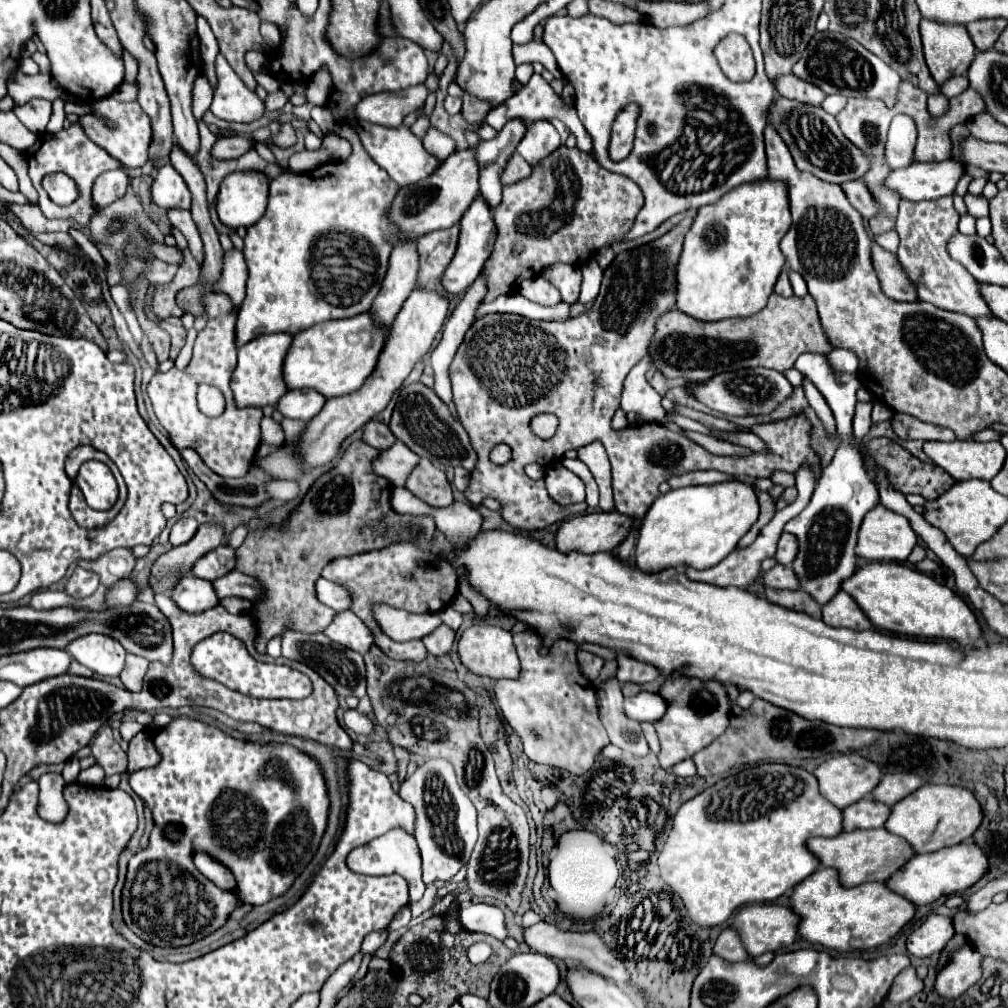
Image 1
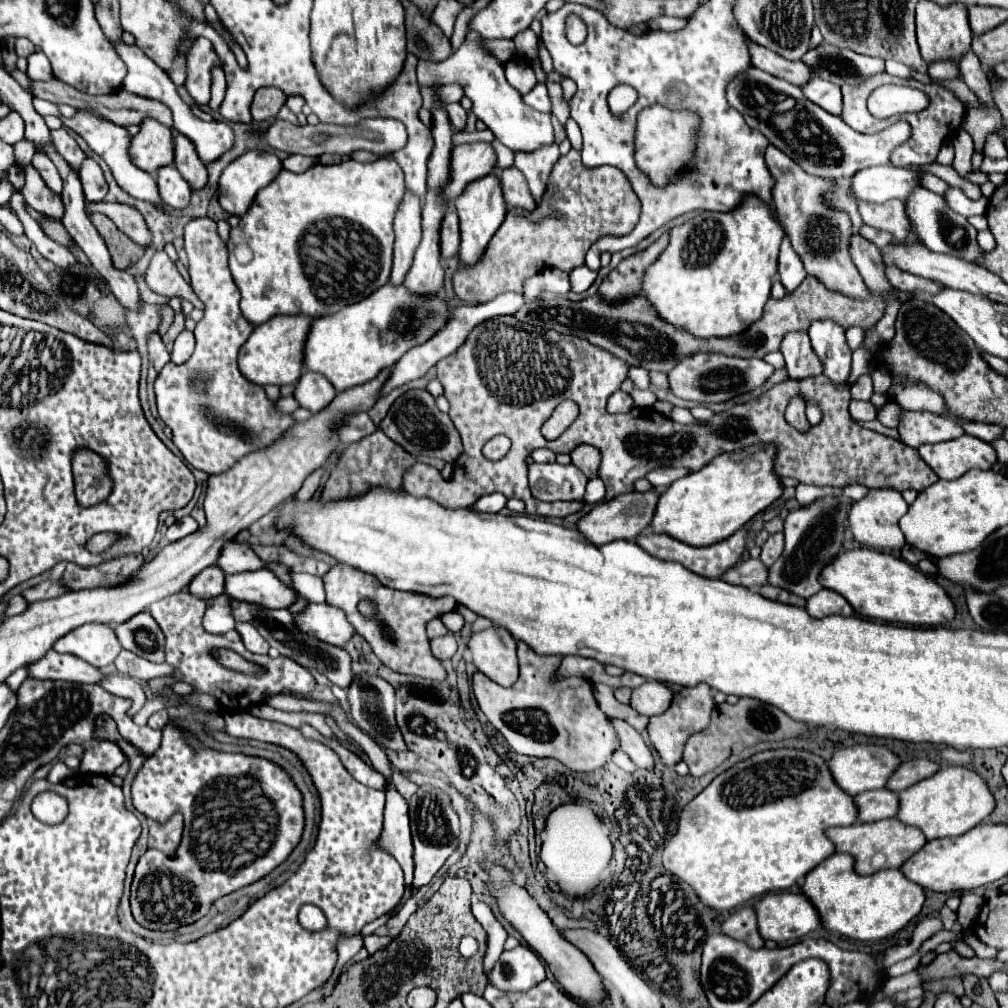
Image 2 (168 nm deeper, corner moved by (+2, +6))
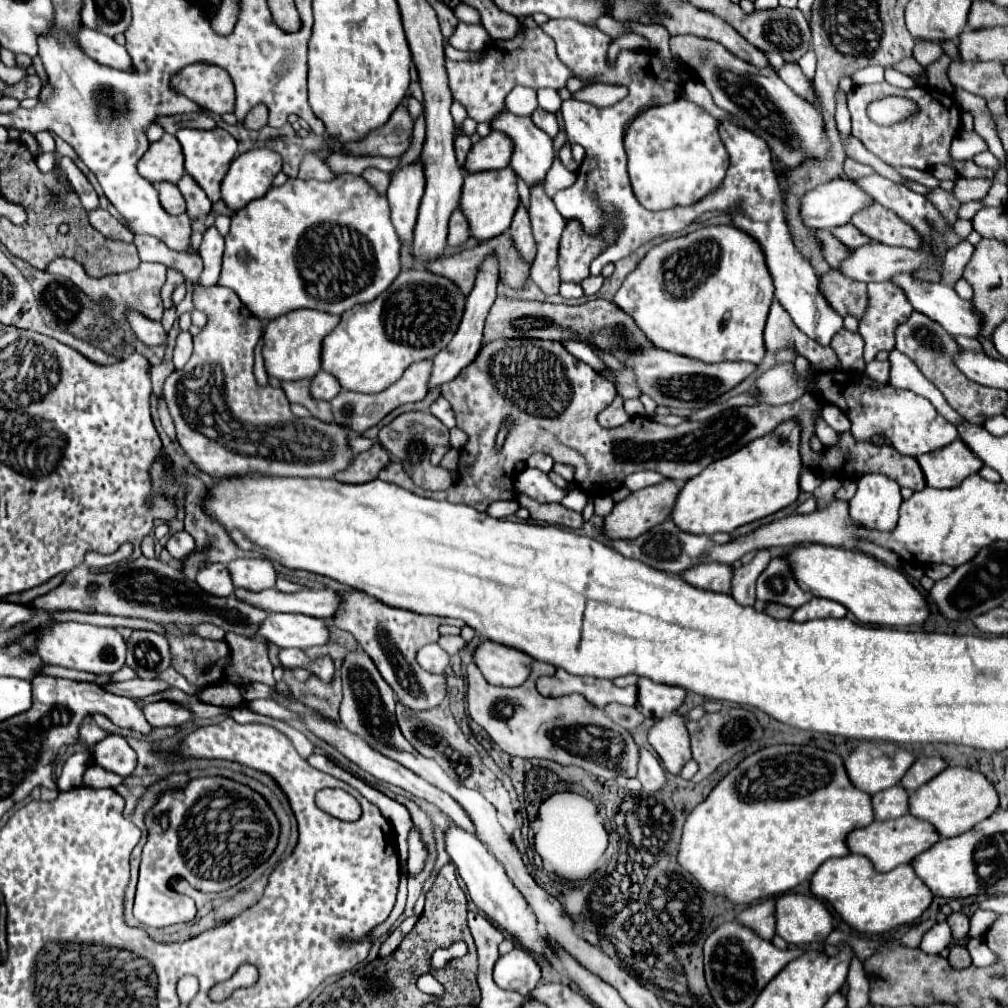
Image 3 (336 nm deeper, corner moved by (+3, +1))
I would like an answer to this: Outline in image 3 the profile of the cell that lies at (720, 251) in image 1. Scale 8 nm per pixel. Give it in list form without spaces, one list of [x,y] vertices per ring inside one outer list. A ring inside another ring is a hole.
[[[708,225],[684,237],[666,239],[652,247],[638,267],[624,279],[612,301],[632,315],[636,325],[658,349],[688,355],[704,363],[760,363],[766,355],[764,325],[772,299],[774,283],[768,265],[764,263],[760,243],[756,243],[756,239],[750,235],[744,235],[744,231],[734,225]]]

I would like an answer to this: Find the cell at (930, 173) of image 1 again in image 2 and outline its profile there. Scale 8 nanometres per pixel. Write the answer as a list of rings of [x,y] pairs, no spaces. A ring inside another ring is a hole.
[[[869,166],[865,170],[859,170],[851,178],[851,196],[857,202],[871,202],[871,204],[883,204],[891,198],[905,200],[905,194],[913,190],[917,184],[919,170],[909,168],[897,168],[897,166]]]

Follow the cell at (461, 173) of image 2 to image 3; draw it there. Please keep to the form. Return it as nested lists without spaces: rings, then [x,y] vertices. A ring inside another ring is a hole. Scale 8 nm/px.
[[[492,131],[488,137],[472,145],[464,163],[464,171],[480,173],[480,171],[504,169],[510,163],[510,155],[512,155],[510,139],[498,131]]]

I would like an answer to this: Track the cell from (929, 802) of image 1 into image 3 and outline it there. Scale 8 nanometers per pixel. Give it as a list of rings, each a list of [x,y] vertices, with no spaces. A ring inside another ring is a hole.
[[[946,767],[940,775],[916,789],[910,799],[910,815],[928,821],[940,833],[940,837],[954,837],[970,831],[976,823],[988,819],[998,809],[998,793],[992,783],[976,771],[964,767]]]

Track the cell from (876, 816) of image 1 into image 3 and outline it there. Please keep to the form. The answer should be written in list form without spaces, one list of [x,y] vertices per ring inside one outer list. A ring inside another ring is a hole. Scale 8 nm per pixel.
[[[900,785],[884,789],[872,795],[872,809],[874,809],[876,821],[898,819],[908,811],[908,793]]]

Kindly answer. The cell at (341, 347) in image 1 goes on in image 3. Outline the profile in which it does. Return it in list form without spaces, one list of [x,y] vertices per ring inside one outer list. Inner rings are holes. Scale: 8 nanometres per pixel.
[[[406,269],[384,295],[342,315],[336,329],[324,337],[322,369],[334,375],[344,391],[380,393],[398,381],[410,363],[434,357],[450,343],[460,325],[464,301],[452,281],[430,271]]]

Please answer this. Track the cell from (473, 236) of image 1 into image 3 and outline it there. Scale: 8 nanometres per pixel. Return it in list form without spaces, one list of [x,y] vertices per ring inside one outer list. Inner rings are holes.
[[[506,167],[498,171],[482,171],[482,173],[468,173],[462,185],[460,197],[460,211],[468,219],[470,235],[476,241],[488,241],[504,231],[508,231],[514,211],[518,207],[518,191],[516,191],[516,173]]]

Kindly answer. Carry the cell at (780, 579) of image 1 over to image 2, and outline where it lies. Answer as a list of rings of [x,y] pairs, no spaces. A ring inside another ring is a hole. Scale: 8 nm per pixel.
[[[741,558],[735,566],[731,566],[727,572],[721,574],[721,578],[729,584],[739,584],[745,588],[757,588],[765,584],[767,568],[761,566],[759,560],[753,558]]]

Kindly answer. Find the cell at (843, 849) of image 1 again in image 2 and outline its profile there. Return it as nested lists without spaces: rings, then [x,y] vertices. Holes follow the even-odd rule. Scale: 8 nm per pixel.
[[[887,818],[885,822],[855,822],[855,824],[843,826],[843,828],[827,828],[827,836],[833,840],[837,852],[845,852],[845,854],[851,854],[855,858],[855,870],[859,874],[871,874],[873,872],[871,858],[877,852],[883,852],[887,856],[885,868],[901,868],[903,862],[911,854],[921,850],[923,844],[927,842],[919,828],[905,826],[899,818]]]

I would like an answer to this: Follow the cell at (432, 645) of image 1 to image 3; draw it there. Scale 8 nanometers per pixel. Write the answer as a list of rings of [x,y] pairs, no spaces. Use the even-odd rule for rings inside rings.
[[[432,643],[432,645],[426,645],[418,651],[418,663],[422,669],[430,671],[430,673],[444,673],[446,667],[448,667],[448,653],[438,645],[438,643]]]

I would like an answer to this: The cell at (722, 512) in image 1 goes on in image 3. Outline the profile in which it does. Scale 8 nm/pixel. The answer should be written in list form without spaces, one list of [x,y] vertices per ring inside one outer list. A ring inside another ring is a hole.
[[[794,421],[780,423],[776,431],[754,439],[748,447],[710,463],[700,475],[688,479],[680,489],[672,507],[670,519],[684,533],[692,535],[716,535],[732,533],[734,529],[764,519],[788,505],[792,505],[800,493],[798,477],[800,465],[800,427]]]

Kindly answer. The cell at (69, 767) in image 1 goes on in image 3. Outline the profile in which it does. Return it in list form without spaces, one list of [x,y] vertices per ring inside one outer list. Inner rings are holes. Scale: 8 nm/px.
[[[80,751],[80,753],[74,753],[72,757],[68,757],[62,767],[62,775],[58,777],[58,789],[68,791],[74,787],[82,787],[82,773],[88,765],[90,765],[88,751]]]

